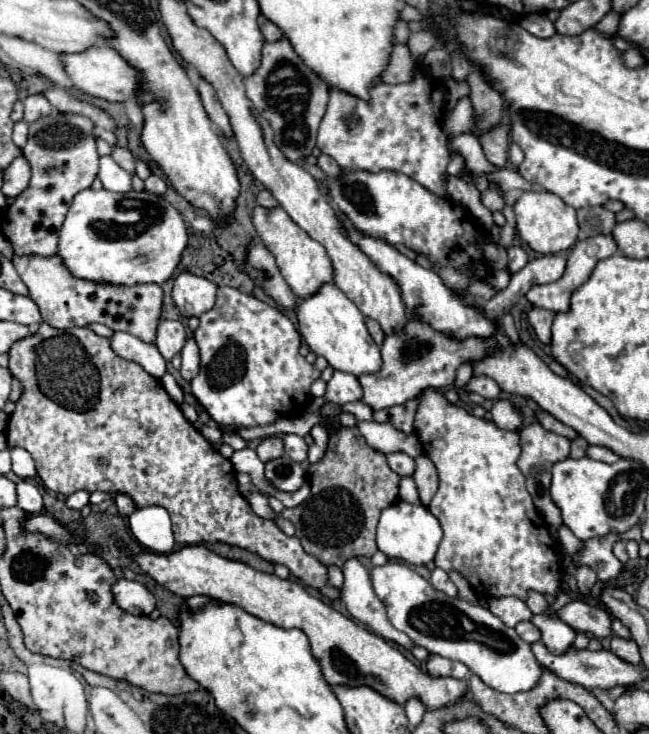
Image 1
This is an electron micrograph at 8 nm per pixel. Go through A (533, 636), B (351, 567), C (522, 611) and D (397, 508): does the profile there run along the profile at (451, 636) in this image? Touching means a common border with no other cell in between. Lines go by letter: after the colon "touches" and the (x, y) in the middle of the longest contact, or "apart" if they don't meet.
A: touches (520, 637)
B: touches (386, 611)
C: touches (497, 617)
D: touches (403, 562)

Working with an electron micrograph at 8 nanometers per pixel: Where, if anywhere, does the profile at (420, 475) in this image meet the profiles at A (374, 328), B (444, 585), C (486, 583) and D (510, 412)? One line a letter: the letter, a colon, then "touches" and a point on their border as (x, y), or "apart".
A: apart
B: apart
C: touches (437, 475)
D: apart

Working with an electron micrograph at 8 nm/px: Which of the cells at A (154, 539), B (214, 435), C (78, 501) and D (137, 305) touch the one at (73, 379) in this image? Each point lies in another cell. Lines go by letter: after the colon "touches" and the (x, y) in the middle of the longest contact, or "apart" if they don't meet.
A: touches (166, 514)
B: touches (207, 440)
C: touches (77, 491)
D: touches (63, 328)

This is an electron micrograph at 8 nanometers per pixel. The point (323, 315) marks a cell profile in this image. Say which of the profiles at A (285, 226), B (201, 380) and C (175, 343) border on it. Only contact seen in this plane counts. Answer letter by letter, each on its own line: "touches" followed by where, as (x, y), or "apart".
A: touches (316, 288)
B: touches (298, 331)
C: apart

